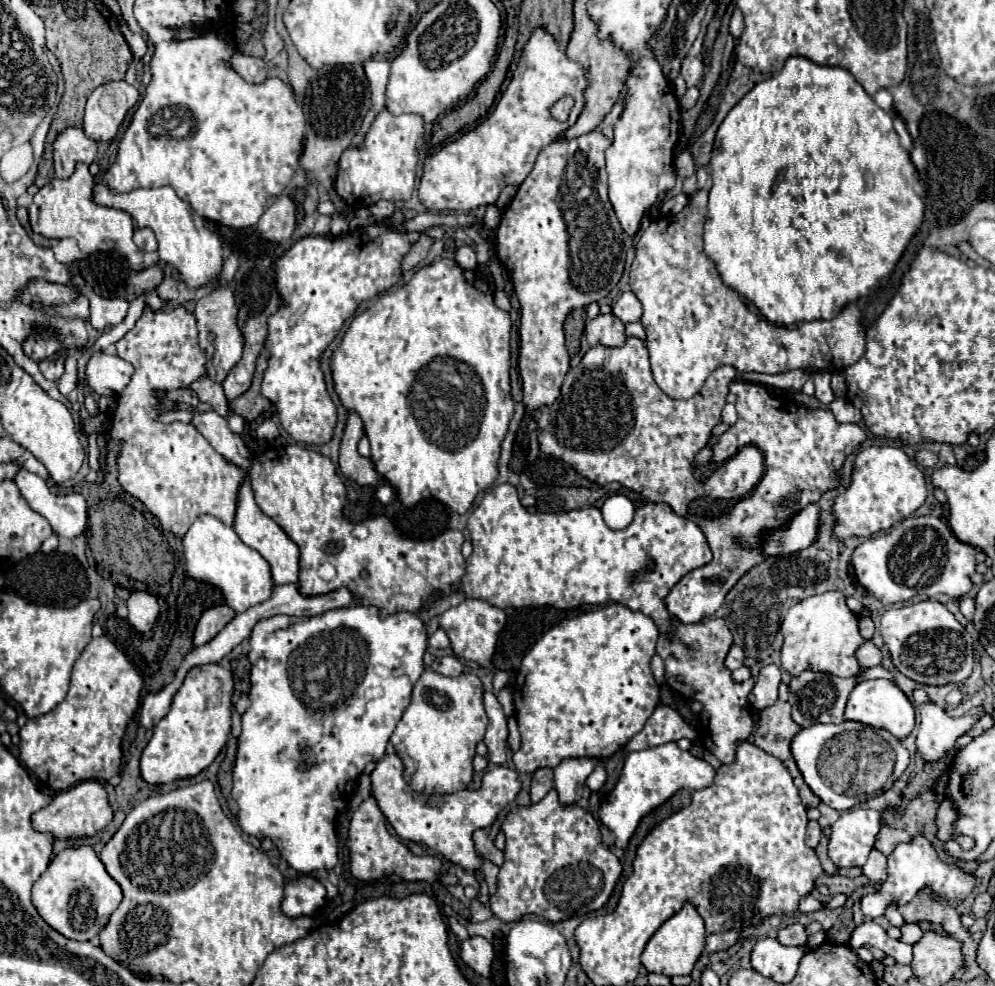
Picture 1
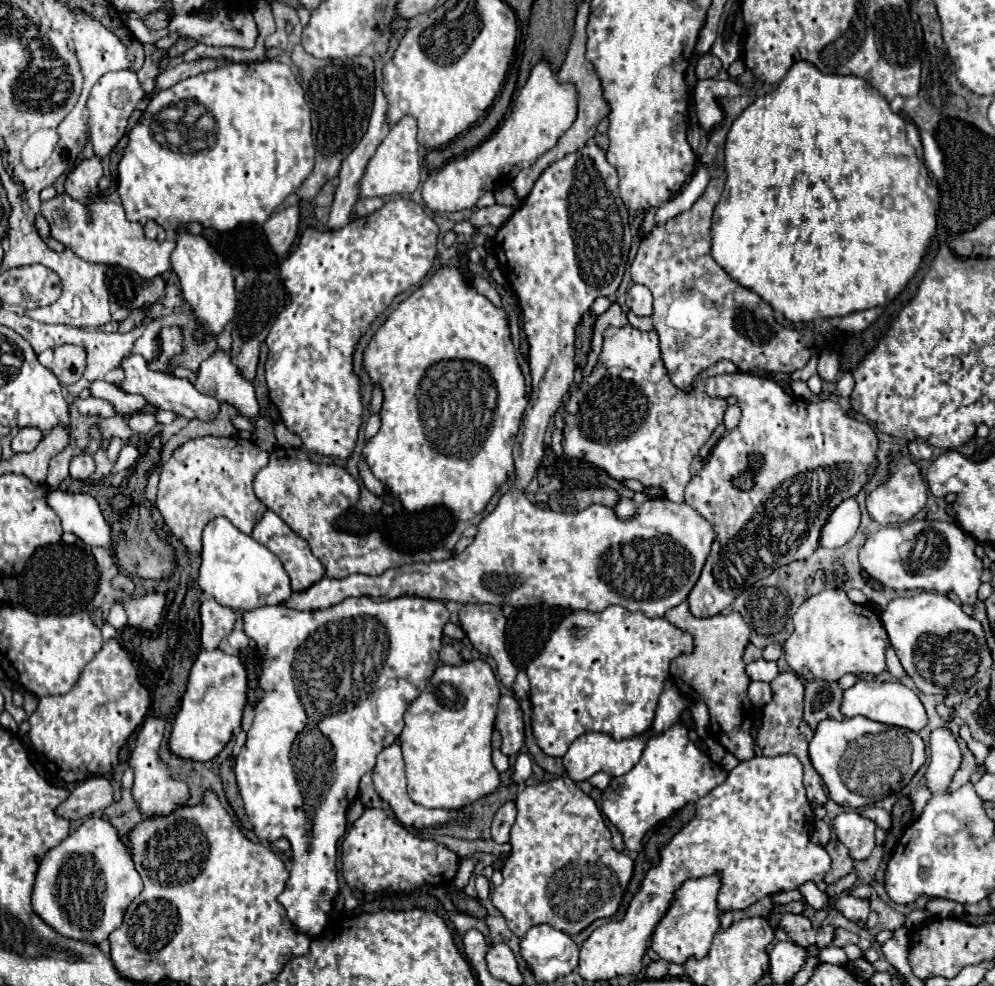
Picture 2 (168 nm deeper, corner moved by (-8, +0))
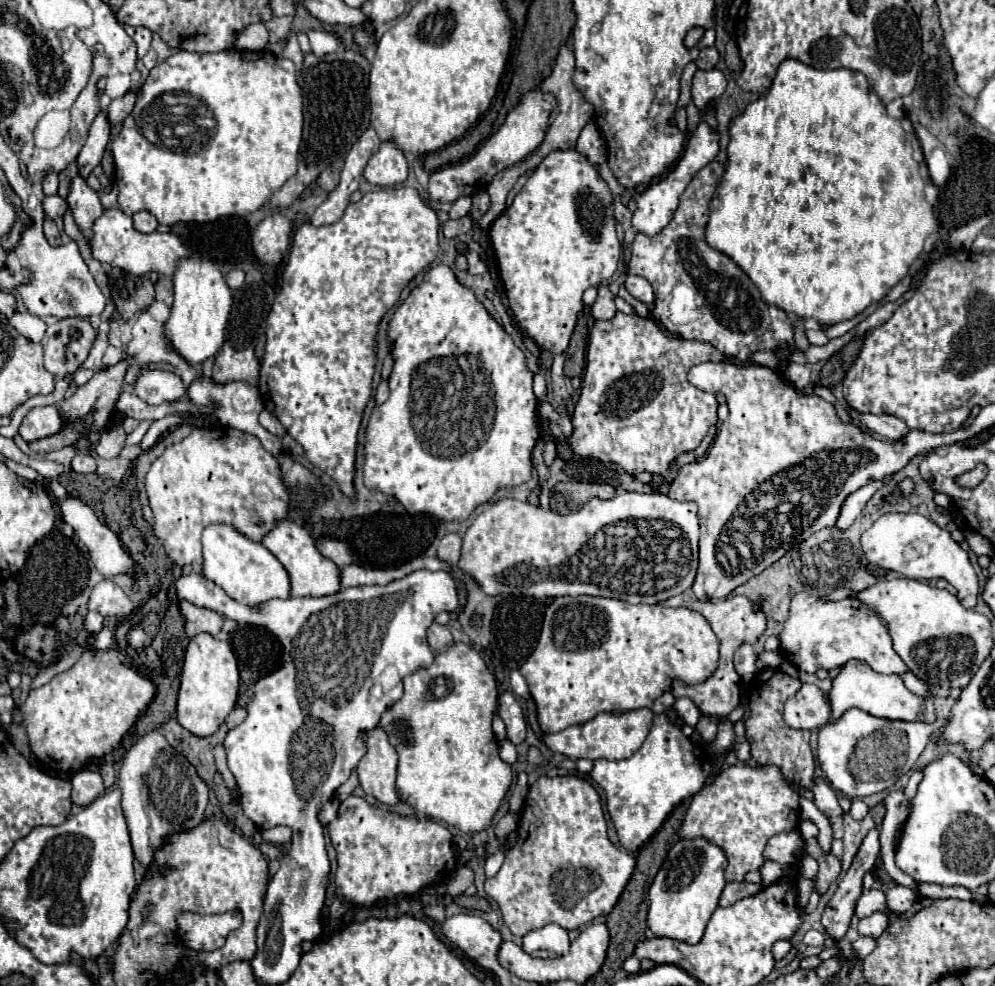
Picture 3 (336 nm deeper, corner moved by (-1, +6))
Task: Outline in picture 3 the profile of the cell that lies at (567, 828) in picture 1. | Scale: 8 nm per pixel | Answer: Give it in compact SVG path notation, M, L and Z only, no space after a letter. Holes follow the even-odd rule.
M575 775L541 777L529 789L519 821L517 841L507 851L499 873L485 881L485 891L499 903L503 921L513 935L523 937L525 933L549 923L557 923L563 929L571 931L591 923L595 917L609 915L619 895L623 893L633 869L635 857L613 845L607 837L601 797L595 787Z

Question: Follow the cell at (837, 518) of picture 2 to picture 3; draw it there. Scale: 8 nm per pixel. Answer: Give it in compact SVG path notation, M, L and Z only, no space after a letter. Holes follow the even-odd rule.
M879 479L879 481L871 481L869 485L861 487L859 491L855 491L853 495L847 497L843 509L841 509L841 517L837 519L837 527L839 529L847 529L851 527L851 523L857 519L857 515L863 511L863 507L867 505L867 501L875 495L877 489L881 489L887 481L885 479Z

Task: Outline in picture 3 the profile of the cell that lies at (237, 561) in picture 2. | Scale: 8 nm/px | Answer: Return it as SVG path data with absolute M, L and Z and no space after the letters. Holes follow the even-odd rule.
M209 525L203 531L203 575L213 579L217 585L221 585L229 597L249 607L263 605L269 599L287 599L291 593L289 575L285 567L277 561L277 557L269 549L265 549L261 543L249 541L245 535L237 533L231 525Z

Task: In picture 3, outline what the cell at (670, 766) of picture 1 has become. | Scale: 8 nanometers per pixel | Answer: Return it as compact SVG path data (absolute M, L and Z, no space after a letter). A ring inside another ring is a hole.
M665 715L653 717L653 727L635 755L621 761L595 759L591 769L591 777L607 795L605 805L617 827L619 845L629 853L637 853L653 837L675 805L699 793L709 775L709 759Z

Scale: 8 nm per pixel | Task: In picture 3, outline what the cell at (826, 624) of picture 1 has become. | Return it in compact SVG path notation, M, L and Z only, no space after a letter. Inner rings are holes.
M797 593L791 601L791 615L783 627L779 641L781 641L781 647L779 647L781 655L785 655L793 665L797 665L799 671L807 671L807 673L815 673L817 669L829 671L829 669L845 665L845 661L849 661L849 659L865 661L877 673L889 675L889 673L907 673L909 671L905 661L893 651L893 641L891 641L887 627L867 605L863 605L855 597L847 597L843 601L821 601L815 595Z

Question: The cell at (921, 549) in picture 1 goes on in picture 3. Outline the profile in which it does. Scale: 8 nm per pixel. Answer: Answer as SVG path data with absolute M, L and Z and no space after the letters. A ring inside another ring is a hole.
M885 513L861 537L861 547L871 565L903 573L911 579L947 579L955 589L959 601L973 609L977 605L979 583L967 551L951 539L949 531L941 529L931 519L919 513Z

